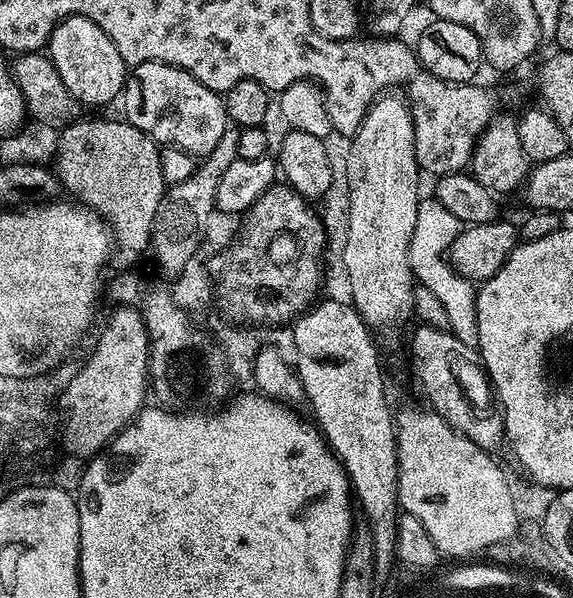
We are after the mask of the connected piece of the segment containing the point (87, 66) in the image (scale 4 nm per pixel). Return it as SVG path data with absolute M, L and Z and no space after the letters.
M67 16L56 24L51 39L47 41L46 51L53 66L57 66L57 74L61 74L61 82L73 94L80 105L111 104L120 99L123 86L127 83L129 65L121 58L117 46L89 18L84 16Z

